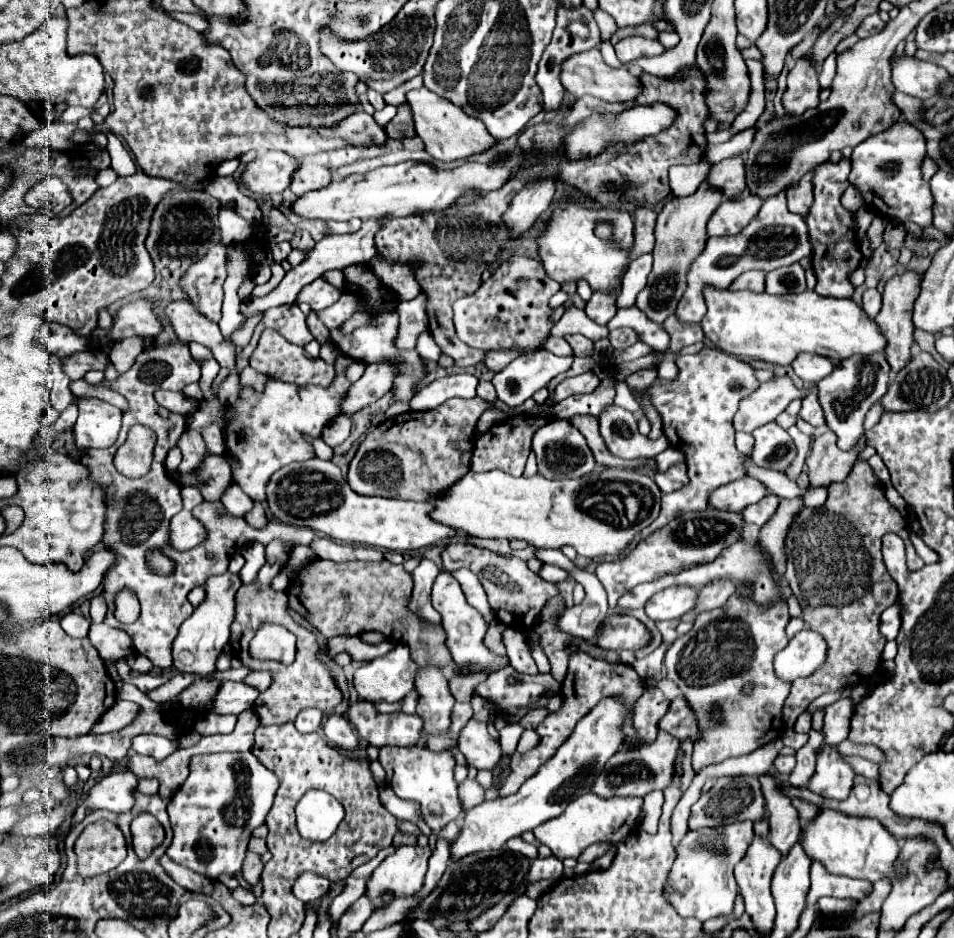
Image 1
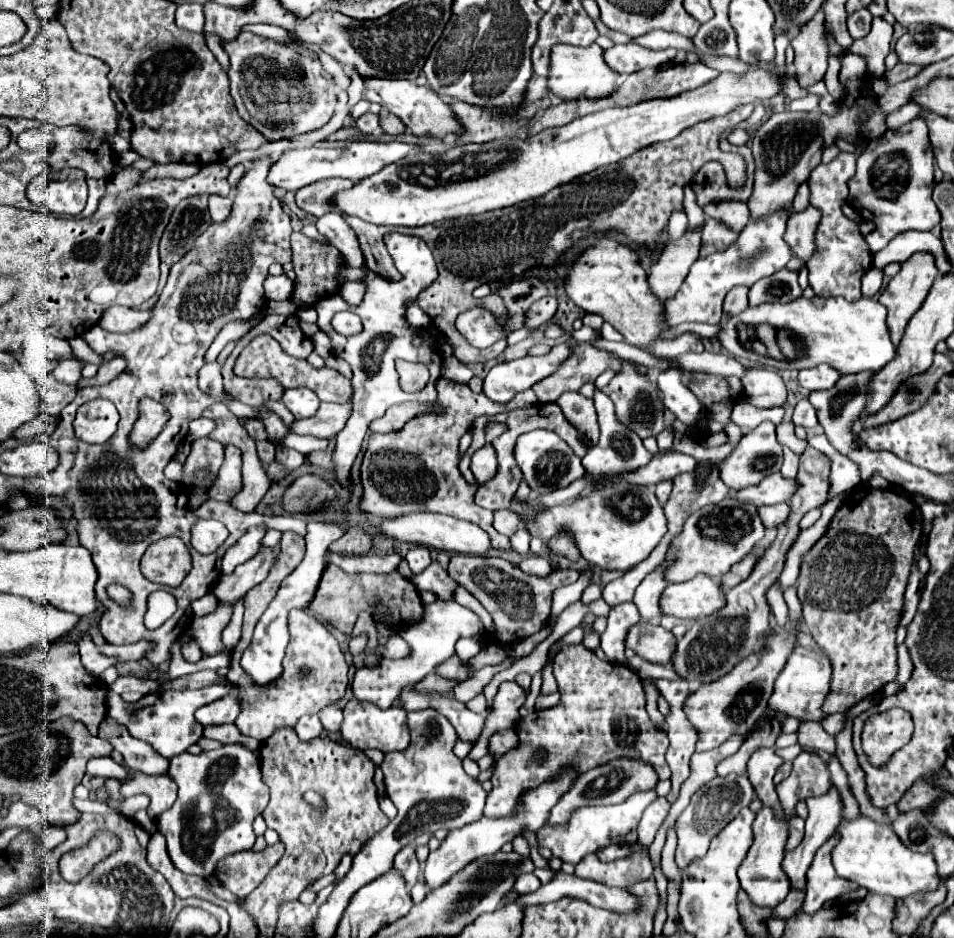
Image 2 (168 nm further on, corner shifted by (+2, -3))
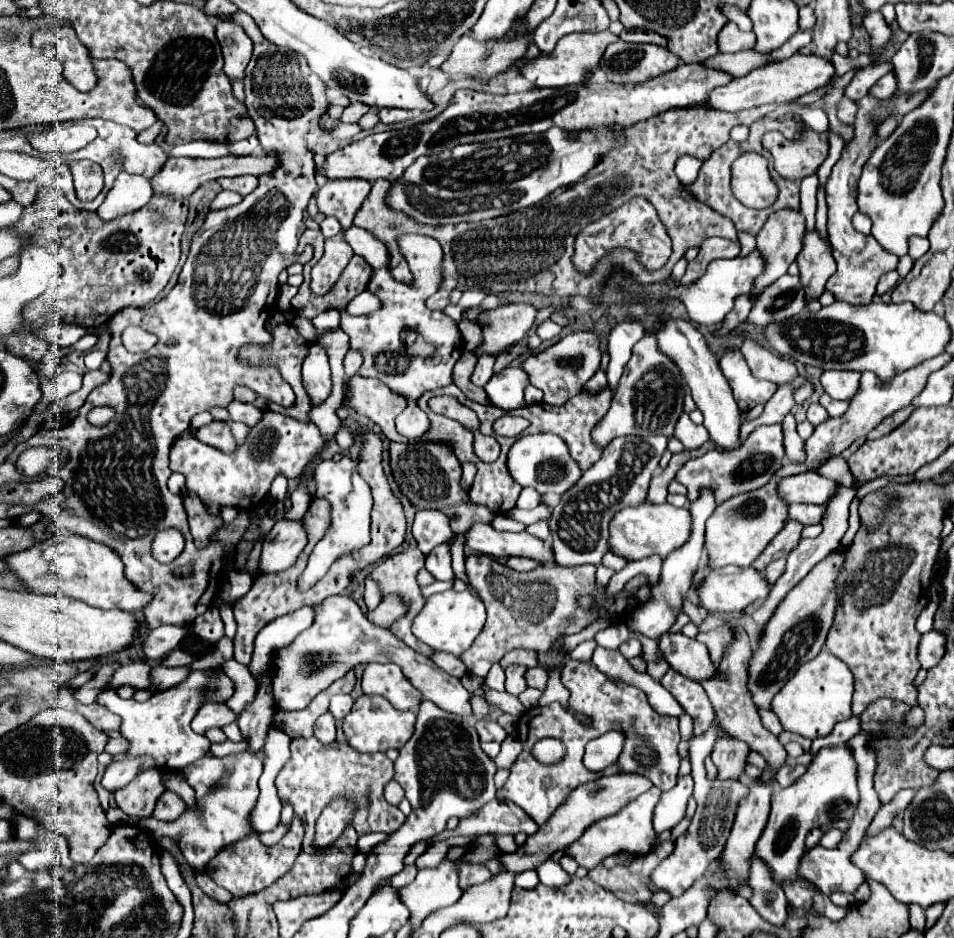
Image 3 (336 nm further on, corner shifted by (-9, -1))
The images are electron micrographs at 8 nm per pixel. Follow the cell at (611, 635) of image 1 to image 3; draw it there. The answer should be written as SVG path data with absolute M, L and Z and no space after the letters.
M665 633L661 639L659 639L659 651L661 655L669 661L669 665L679 671L681 675L687 675L689 679L695 679L695 681L705 681L707 677L715 677L715 665L707 653L707 647L695 639L689 639L685 637L683 633L677 633L677 635L669 635Z

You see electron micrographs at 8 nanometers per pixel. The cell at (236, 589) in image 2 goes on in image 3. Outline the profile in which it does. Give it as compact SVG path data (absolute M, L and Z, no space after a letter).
M279 519L269 531L261 551L261 573L279 573L291 567L297 555L307 545L307 531L303 519Z

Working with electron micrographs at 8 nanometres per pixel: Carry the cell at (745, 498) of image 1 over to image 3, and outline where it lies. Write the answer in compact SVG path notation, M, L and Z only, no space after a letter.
M805 471L781 479L779 495L791 503L799 501L799 503L825 505L835 495L835 481L813 471Z

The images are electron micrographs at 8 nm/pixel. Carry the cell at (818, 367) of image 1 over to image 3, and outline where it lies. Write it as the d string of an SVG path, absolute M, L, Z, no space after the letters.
M825 371L821 375L821 385L833 399L849 401L859 391L859 379L861 373L857 371Z

